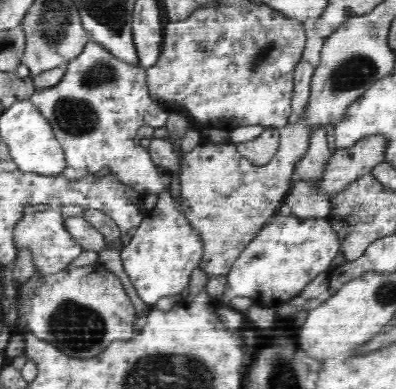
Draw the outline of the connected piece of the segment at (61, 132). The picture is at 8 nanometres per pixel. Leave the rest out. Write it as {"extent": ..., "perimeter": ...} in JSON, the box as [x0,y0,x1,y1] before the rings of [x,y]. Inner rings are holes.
{"extent":[30,41,172,194],"perimeter":[[[93,41],[85,45],[81,53],[67,65],[66,73],[57,85],[43,89],[37,89],[30,100],[37,109],[48,119],[57,142],[64,150],[67,167],[61,175],[67,180],[78,180],[99,173],[103,169],[109,169],[109,175],[131,186],[135,191],[151,191],[151,194],[160,194],[163,190],[169,190],[172,178],[165,173],[157,172],[157,166],[153,163],[144,142],[138,140],[138,131],[143,125],[153,128],[163,127],[169,119],[171,109],[163,102],[155,100],[148,88],[146,70],[140,66],[120,61],[103,44]]]}

